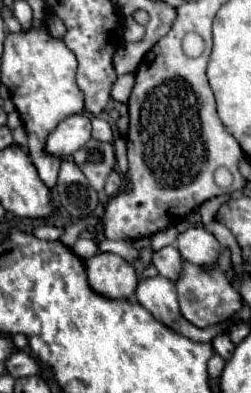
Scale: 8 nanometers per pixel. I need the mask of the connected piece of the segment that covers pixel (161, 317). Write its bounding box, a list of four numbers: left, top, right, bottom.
[135,277,223,341]

